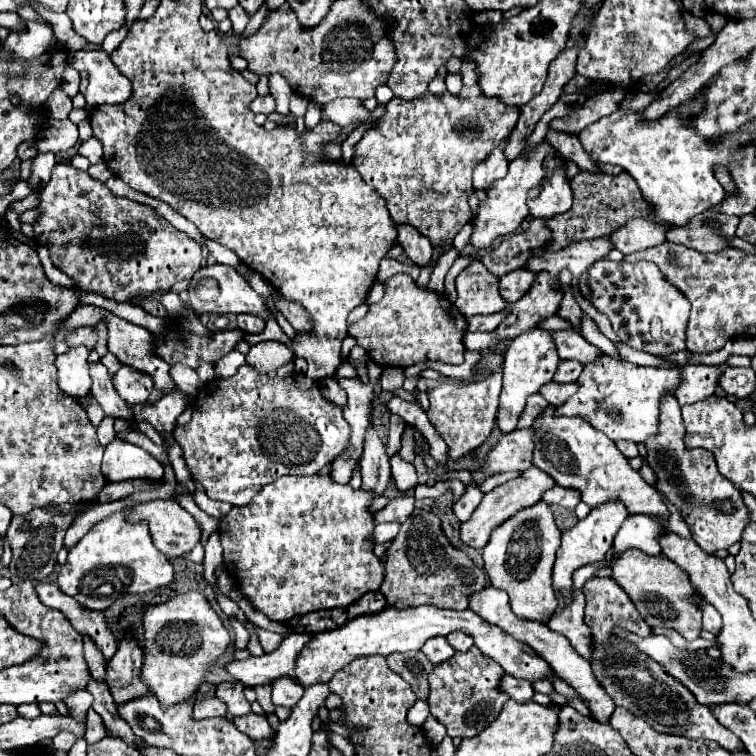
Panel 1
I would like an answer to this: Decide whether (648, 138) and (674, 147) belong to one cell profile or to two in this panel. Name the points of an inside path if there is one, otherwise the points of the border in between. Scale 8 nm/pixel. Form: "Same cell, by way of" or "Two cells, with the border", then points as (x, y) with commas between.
Same cell, by way of (660, 145)

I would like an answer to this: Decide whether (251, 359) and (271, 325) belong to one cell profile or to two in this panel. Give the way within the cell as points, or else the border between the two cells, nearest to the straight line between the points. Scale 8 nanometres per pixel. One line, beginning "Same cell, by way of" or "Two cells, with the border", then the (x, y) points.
Two cells, with the border (252, 345), (262, 343), (262, 341), (279, 341), (279, 343), (284, 343), (295, 354)

